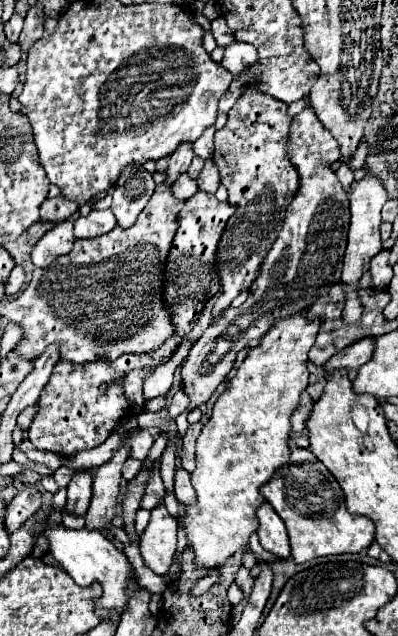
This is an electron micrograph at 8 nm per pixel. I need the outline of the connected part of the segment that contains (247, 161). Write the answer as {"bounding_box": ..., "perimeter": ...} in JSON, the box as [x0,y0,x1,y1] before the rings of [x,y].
{"bounding_box":[211,79,299,321],"perimeter":[[[253,79],[251,85],[243,87],[243,95],[227,113],[225,127],[215,133],[213,161],[219,167],[221,183],[229,191],[229,203],[237,205],[237,211],[227,221],[227,229],[219,239],[215,271],[219,273],[221,291],[211,309],[213,321],[217,321],[219,313],[255,281],[267,249],[271,249],[279,235],[285,207],[299,191],[299,173],[295,173],[295,165],[291,165],[287,157],[291,121],[293,117],[287,113],[287,103],[259,93],[259,85]]]}

